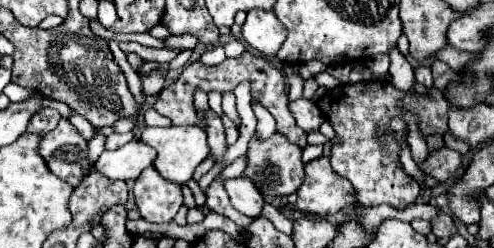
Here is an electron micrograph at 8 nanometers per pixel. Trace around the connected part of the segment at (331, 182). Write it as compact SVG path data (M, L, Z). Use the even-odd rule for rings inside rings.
M319 156L305 164L305 180L297 190L297 204L289 208L333 218L337 212L355 204L353 184L333 172L329 156Z

